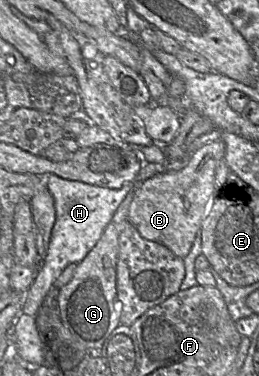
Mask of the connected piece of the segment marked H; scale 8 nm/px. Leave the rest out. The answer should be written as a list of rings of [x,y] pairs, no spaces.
[[[55,174],[45,177],[46,187],[54,199],[55,223],[51,232],[48,252],[40,262],[35,279],[25,293],[25,302],[19,314],[35,317],[45,296],[54,287],[54,281],[70,264],[81,262],[101,238],[114,213],[135,187],[127,182],[119,189],[100,187],[81,181],[61,178]]]

